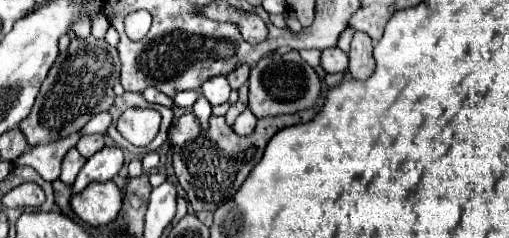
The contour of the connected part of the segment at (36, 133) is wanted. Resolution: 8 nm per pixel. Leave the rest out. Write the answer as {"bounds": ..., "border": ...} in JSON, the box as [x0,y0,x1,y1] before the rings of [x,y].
{"bounds":[18,37,120,145],"border":[[[72,37],[68,55],[52,65],[44,79],[30,115],[18,125],[28,145],[46,145],[80,131],[96,113],[108,111],[114,103],[114,83],[120,75],[120,61],[114,47],[104,39]]]}

